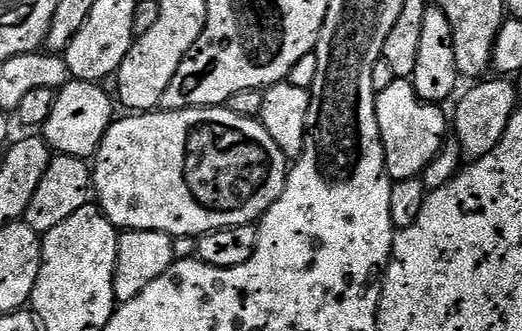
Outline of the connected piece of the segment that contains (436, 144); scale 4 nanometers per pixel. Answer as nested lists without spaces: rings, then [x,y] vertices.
[[[406,79],[394,80],[390,87],[377,94],[374,110],[386,156],[386,175],[391,182],[417,178],[443,150],[442,136],[448,133],[448,117],[438,109],[441,108],[437,104],[423,101]]]

